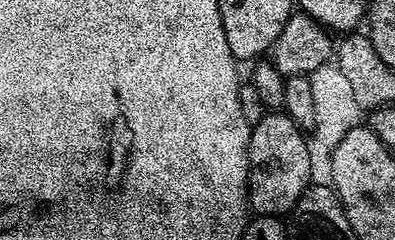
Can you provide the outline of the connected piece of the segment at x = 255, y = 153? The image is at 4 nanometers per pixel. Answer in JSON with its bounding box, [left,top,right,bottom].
[248,110,310,218]

